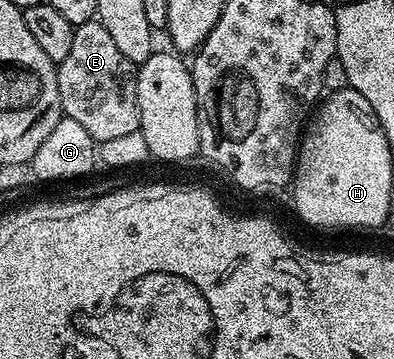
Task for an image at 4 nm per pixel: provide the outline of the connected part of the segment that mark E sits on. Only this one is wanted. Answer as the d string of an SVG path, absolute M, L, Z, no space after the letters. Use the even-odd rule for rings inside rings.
M93 19L76 26L70 52L56 67L61 114L74 119L74 123L79 123L98 143L139 133L137 68L122 55L100 21Z

